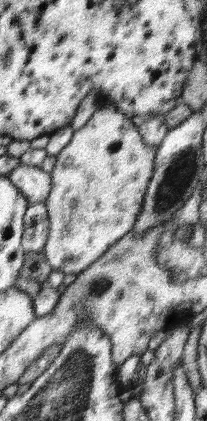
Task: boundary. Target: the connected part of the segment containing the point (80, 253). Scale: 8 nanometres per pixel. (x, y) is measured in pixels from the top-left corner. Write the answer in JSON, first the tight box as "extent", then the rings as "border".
{"extent":[43,102,156,274],"border":[[[107,102],[92,117],[77,129],[70,142],[56,156],[56,164],[51,173],[51,190],[46,205],[49,234],[43,247],[46,261],[54,270],[65,274],[79,274],[94,263],[120,237],[130,232],[143,209],[148,184],[154,177],[156,149],[143,142],[142,133],[127,115]]]}

